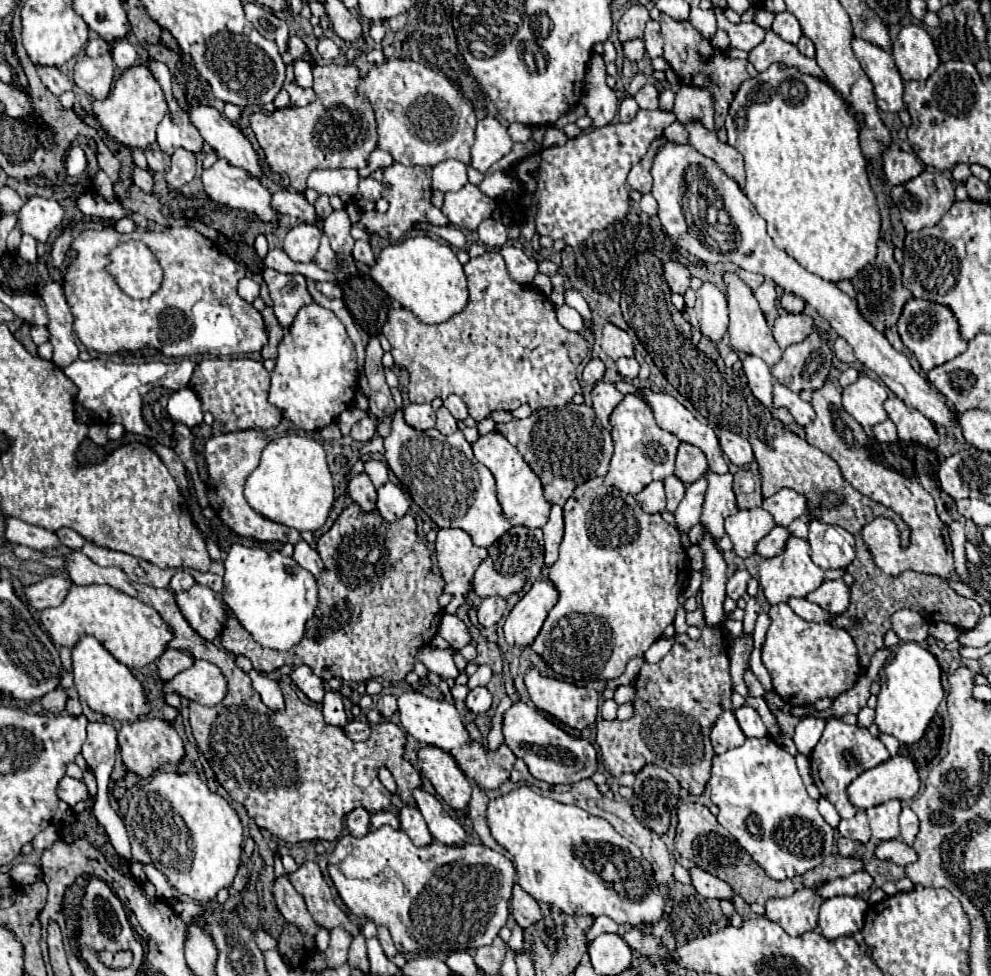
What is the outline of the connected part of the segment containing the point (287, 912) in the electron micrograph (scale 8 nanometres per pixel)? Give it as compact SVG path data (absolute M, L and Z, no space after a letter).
M288 875L276 877L276 881L274 881L274 899L276 899L278 911L284 915L284 919L288 923L296 925L302 933L316 935L318 925L312 919L312 915L308 913L304 897L294 889Z

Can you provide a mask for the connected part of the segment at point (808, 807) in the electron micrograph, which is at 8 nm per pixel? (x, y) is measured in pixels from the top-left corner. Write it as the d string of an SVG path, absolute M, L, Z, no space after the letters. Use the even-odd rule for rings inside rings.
M748 737L742 747L714 755L710 773L710 791L712 791L712 803L720 809L718 823L724 829L728 829L730 835L752 855L752 859L756 859L756 863L764 867L766 875L770 875L776 881L802 875L804 871L818 867L822 859L834 851L834 829L828 823L824 823L822 815L818 813L818 803L806 793L794 757L786 753L772 737L760 737L760 739ZM752 815L754 825L758 827L758 835L752 835L748 831Z

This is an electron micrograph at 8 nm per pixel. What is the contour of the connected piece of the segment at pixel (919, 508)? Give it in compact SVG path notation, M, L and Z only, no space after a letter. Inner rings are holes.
M826 379L826 383L820 389L812 391L810 403L816 411L816 419L808 427L804 427L806 441L810 445L818 447L822 453L830 455L838 463L844 479L854 489L858 489L862 495L870 497L872 501L878 501L878 503L894 509L904 519L904 523L910 527L910 547L906 548L900 544L900 531L898 531L896 523L888 517L876 517L872 523L868 523L862 529L864 543L868 545L877 567L891 576L898 576L906 569L912 569L912 571L920 571L920 573L938 575L942 579L956 579L948 527L938 519L932 495L928 491L924 491L924 487L920 483L912 483L904 475L870 461L868 451L866 451L868 437L866 437L864 429L860 427L860 423L844 411L842 393L838 387L834 387L834 383L830 379Z

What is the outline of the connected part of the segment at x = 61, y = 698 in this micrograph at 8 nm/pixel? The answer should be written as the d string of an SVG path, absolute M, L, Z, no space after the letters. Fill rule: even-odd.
M54 689L40 699L40 705L46 713L62 713L64 705L66 705L66 699L68 699L68 695L62 689Z

